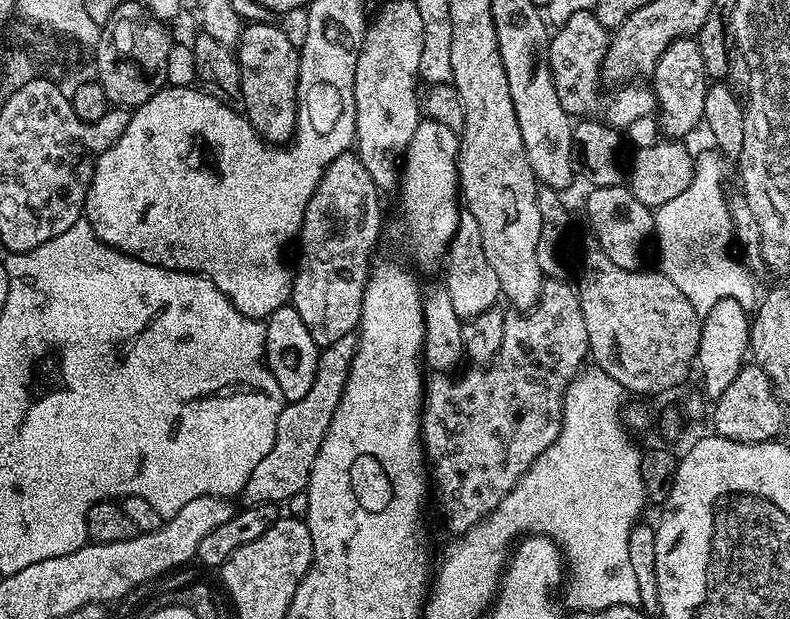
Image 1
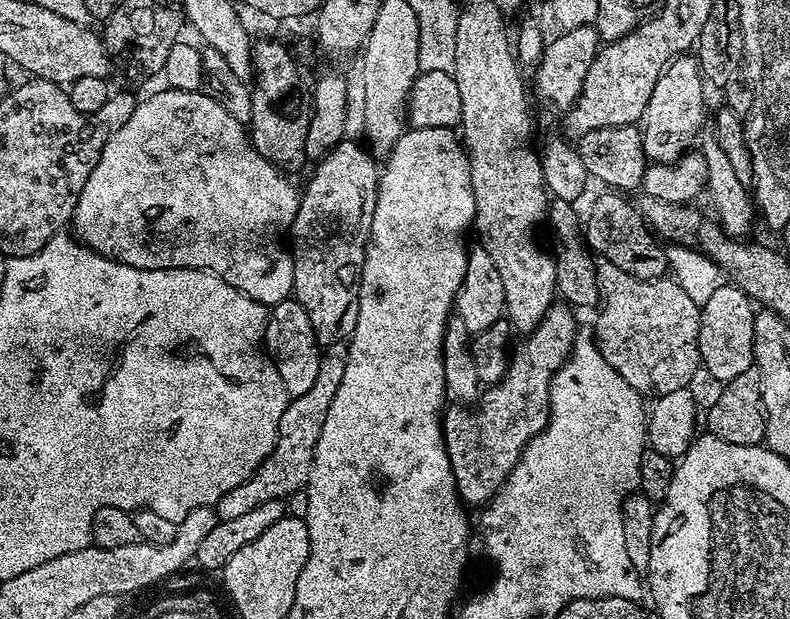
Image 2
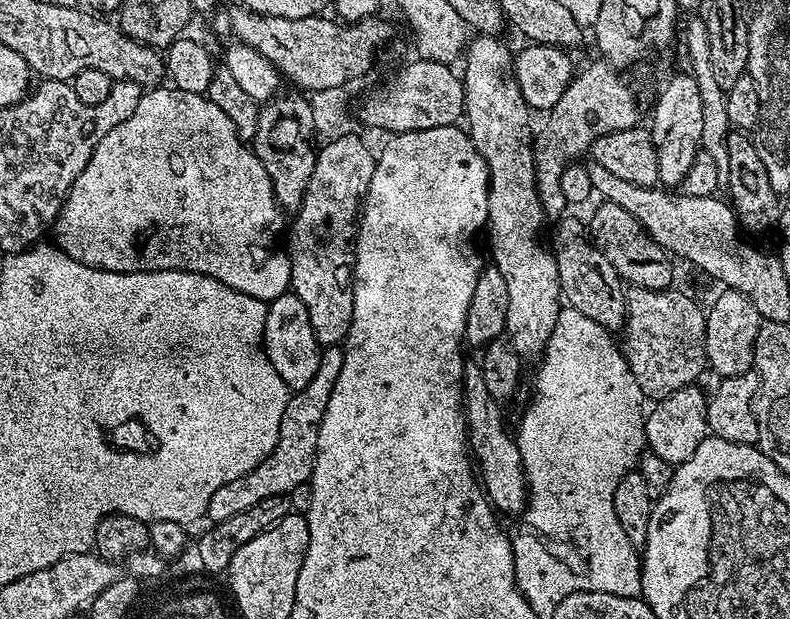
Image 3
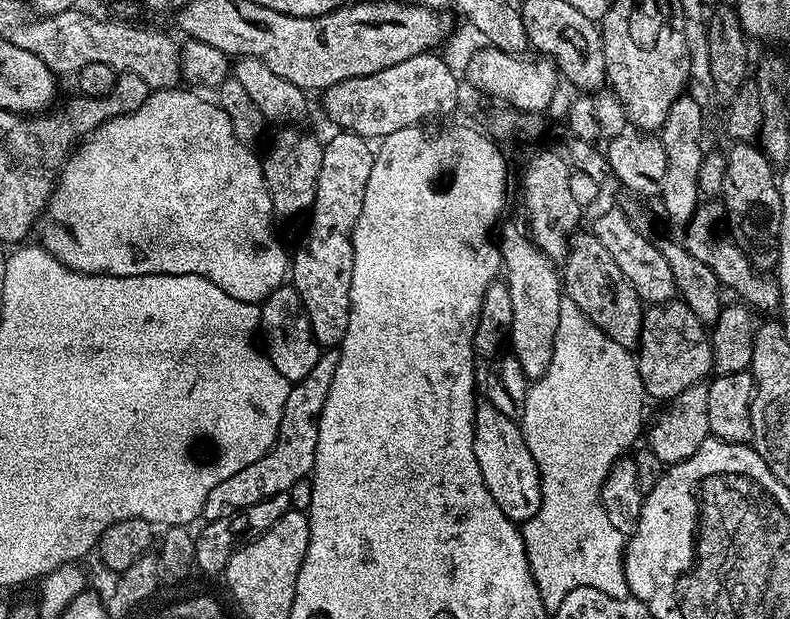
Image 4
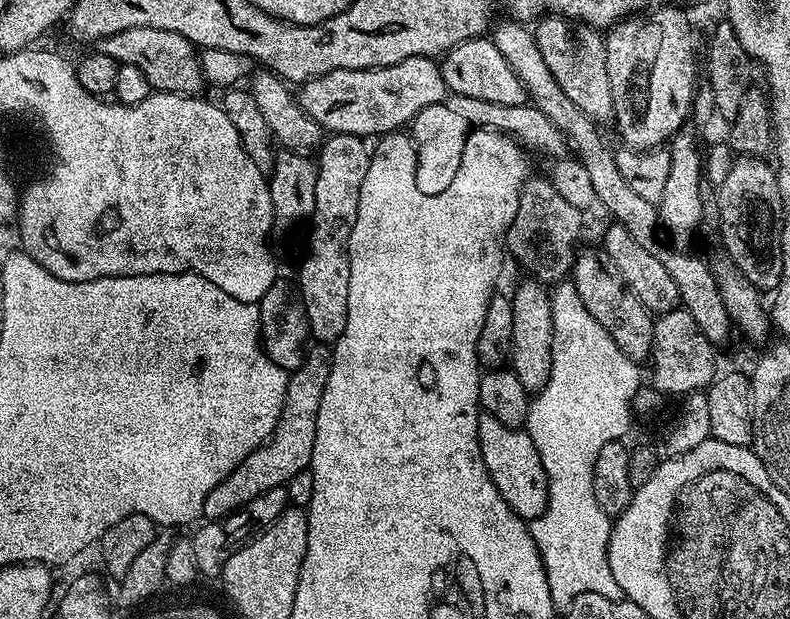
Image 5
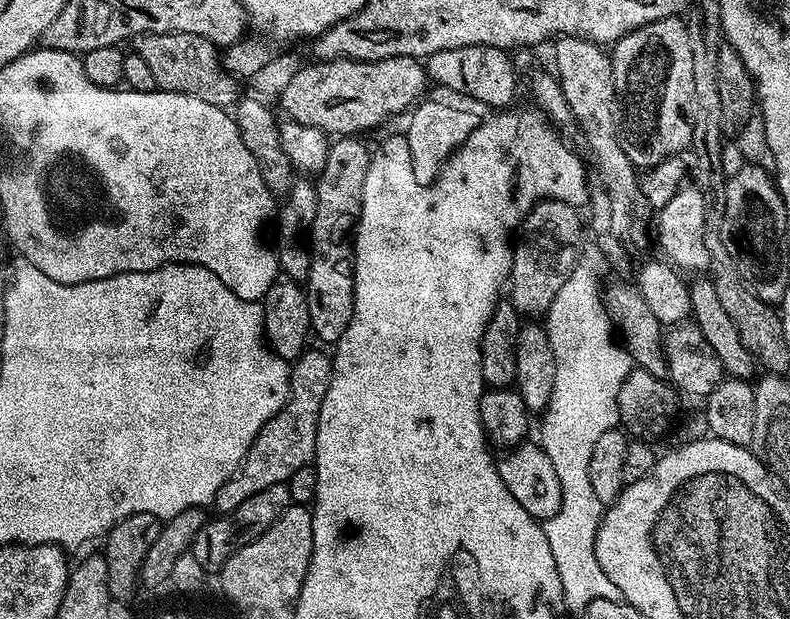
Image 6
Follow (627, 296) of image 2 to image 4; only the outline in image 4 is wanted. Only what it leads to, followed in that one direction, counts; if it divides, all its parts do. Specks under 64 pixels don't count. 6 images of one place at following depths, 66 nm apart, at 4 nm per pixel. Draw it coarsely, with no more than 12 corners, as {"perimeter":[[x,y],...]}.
{"perimeter":[[673,298],[644,313],[636,369],[669,402],[713,371],[709,329]]}

